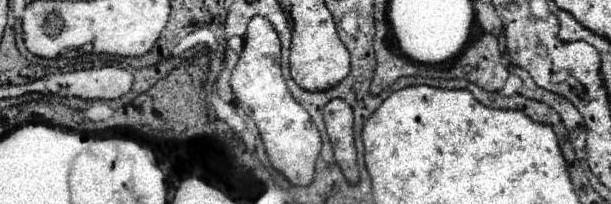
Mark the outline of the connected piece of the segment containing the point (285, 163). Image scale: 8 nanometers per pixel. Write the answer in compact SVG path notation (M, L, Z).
M254 16L250 20L244 38L244 50L232 70L230 84L238 104L258 126L270 164L280 174L284 174L290 184L308 186L314 176L314 166L320 154L322 140L310 114L292 98L286 86L280 70L280 38L268 18Z

